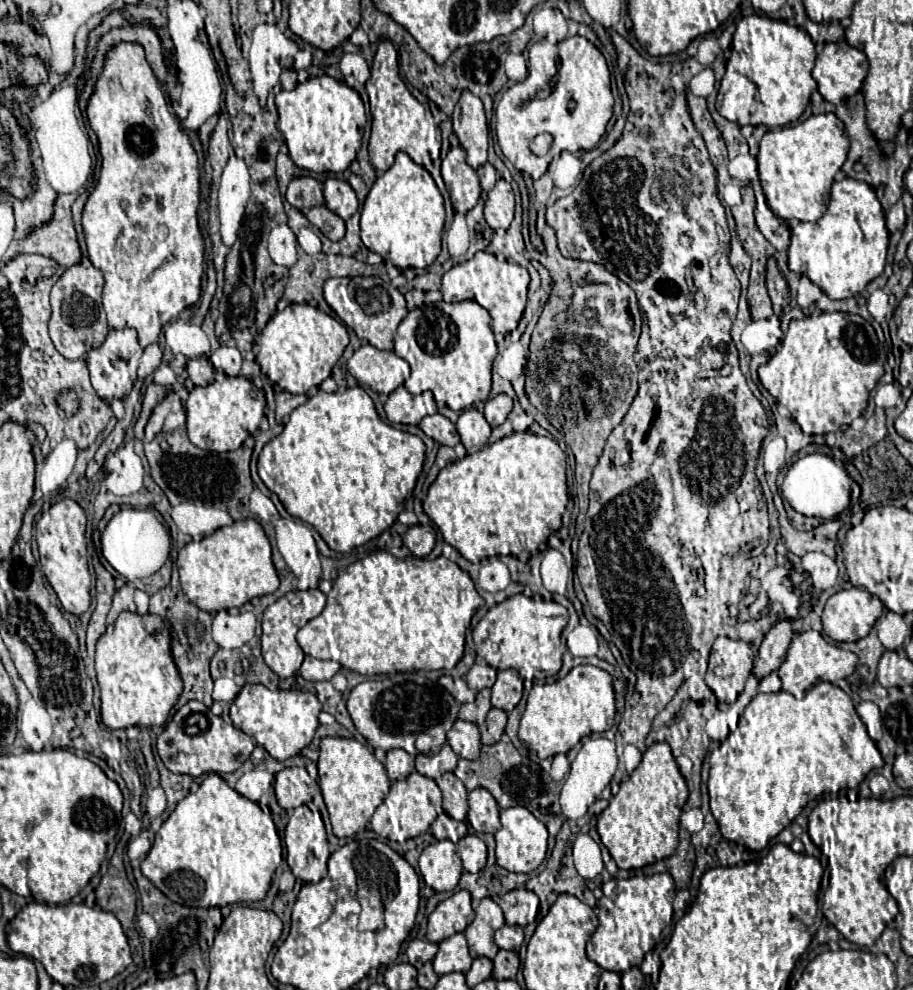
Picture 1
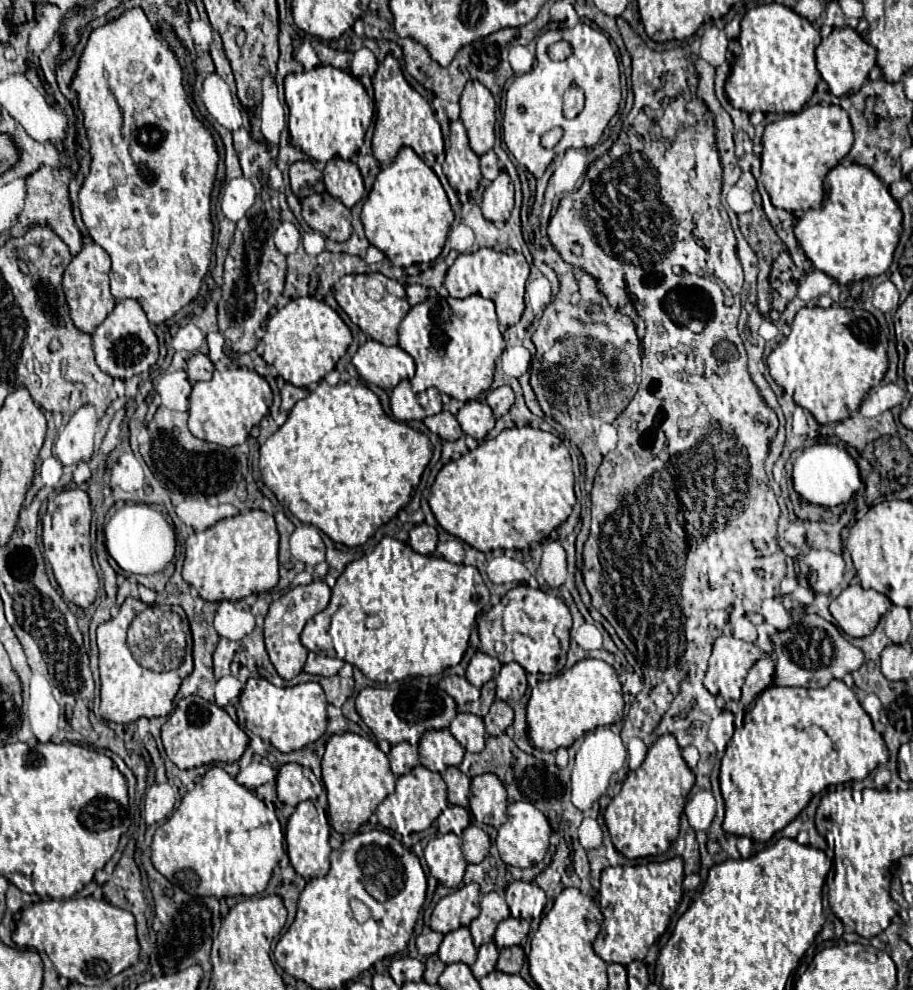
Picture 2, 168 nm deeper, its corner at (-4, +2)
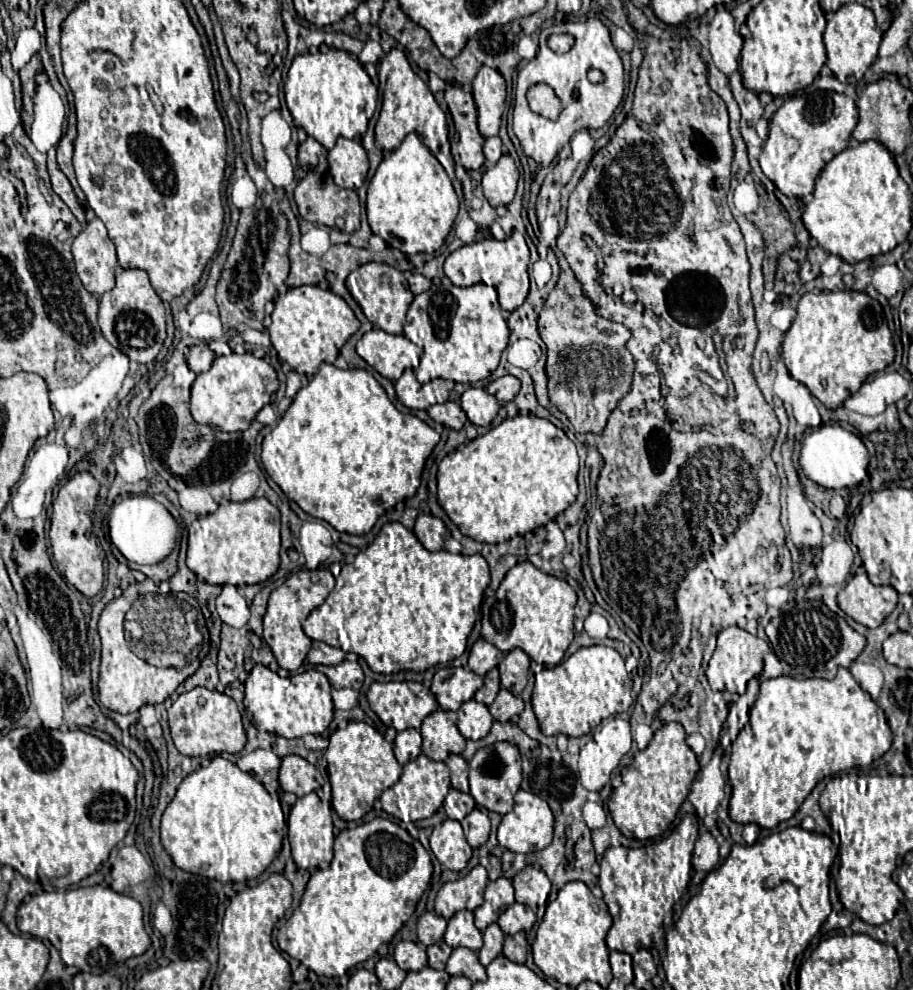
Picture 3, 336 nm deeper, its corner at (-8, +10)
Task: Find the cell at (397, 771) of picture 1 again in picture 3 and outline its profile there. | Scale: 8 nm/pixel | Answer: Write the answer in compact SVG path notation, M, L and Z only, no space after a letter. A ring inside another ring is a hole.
M416 729L400 731L394 739L394 755L400 765L406 765L408 761L414 761L422 753L422 737Z

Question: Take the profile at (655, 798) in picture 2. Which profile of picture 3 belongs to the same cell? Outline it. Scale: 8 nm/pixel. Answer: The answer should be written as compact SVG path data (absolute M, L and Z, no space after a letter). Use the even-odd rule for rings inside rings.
M666 723L654 733L650 745L644 751L638 751L634 763L626 769L622 785L614 789L608 801L610 815L622 835L644 841L662 837L670 829L700 769L696 755L684 739L686 733L680 723Z

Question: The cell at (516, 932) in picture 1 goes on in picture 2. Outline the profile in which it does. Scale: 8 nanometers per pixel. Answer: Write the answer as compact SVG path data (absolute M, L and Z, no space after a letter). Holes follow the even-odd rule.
M508 917L504 921L500 921L500 925L496 927L494 933L494 943L502 949L502 947L512 947L512 945L522 945L528 937L530 925L524 919L514 919Z

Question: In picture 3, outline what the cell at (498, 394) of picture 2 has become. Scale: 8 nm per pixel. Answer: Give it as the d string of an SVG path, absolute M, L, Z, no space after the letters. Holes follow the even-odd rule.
M506 375L506 377L500 377L496 381L492 381L488 385L488 393L494 395L500 403L508 403L512 401L520 391L520 381L512 375Z

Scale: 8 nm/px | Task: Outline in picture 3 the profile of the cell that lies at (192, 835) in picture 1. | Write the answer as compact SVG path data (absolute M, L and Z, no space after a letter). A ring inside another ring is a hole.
M216 755L208 767L200 767L180 783L176 797L162 815L160 839L176 867L188 873L216 879L220 883L228 883L258 879L282 849L284 831L286 819L279 796L274 798L250 773L240 771L234 763Z

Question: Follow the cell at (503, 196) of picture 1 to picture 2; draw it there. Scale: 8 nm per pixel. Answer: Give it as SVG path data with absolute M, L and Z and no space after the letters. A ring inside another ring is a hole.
M500 171L500 175L484 191L482 213L492 223L502 225L510 217L512 207L514 207L514 185L510 181L510 175L506 171Z

